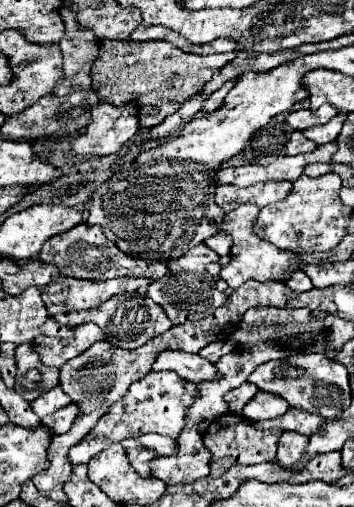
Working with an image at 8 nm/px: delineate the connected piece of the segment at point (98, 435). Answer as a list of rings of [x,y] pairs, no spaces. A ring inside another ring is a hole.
[[[150,371],[144,379],[132,383],[128,393],[120,401],[116,401],[108,409],[106,415],[102,415],[98,419],[96,427],[86,435],[86,439],[82,439],[74,447],[70,447],[70,451],[68,451],[70,463],[72,465],[88,463],[90,457],[94,457],[98,451],[106,449],[110,443],[122,441],[128,437],[138,437],[142,433],[158,433],[158,435],[168,435],[168,437],[176,439],[178,433],[182,431],[182,419],[184,419],[190,403],[194,403],[196,397],[198,397],[198,389],[194,383],[178,377],[172,371],[160,371],[160,373]]]

